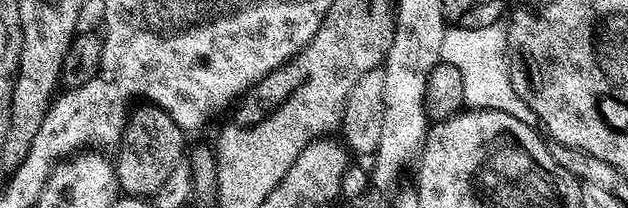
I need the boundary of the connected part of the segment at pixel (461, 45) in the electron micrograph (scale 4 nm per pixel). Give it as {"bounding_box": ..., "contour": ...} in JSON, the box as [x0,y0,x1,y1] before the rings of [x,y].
{"bounding_box":[440,26,536,123],"contour":[[[449,26],[444,33],[440,58],[443,62],[454,65],[458,73],[462,73],[462,85],[466,89],[464,102],[469,108],[510,113],[510,117],[518,117],[518,121],[523,123],[536,123],[536,114],[533,113],[531,105],[527,99],[518,97],[510,81],[506,54],[506,31],[503,26]]]}

